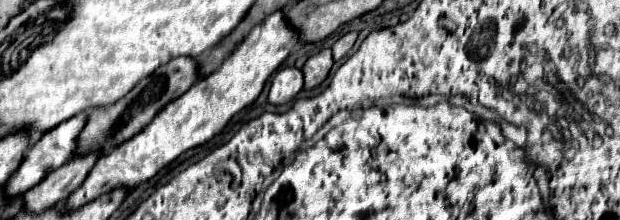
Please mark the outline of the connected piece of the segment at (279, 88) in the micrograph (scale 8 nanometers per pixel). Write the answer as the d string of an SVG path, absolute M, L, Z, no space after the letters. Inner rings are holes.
M295 67L279 69L271 81L271 91L267 97L267 103L271 105L283 105L295 99L295 95L303 89L303 73Z

